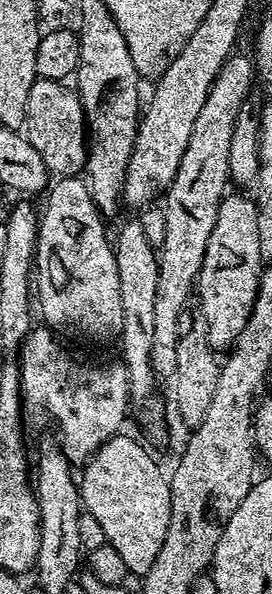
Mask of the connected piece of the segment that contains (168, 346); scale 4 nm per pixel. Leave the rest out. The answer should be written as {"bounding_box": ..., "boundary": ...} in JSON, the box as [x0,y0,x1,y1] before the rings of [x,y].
{"bounding_box":[150,51,256,378],"boundary":[[[237,51],[235,54],[228,57],[228,60],[222,66],[222,70],[218,70],[218,78],[214,78],[214,82],[210,86],[210,94],[206,98],[206,102],[202,106],[202,110],[198,110],[198,119],[194,121],[194,126],[190,130],[190,142],[186,142],[186,150],[182,154],[182,162],[178,162],[178,174],[174,174],[174,182],[170,182],[168,191],[163,193],[162,201],[162,213],[164,217],[164,223],[166,224],[166,238],[163,244],[159,245],[158,248],[158,259],[160,262],[160,269],[158,270],[158,294],[154,294],[154,346],[150,352],[150,362],[152,363],[153,370],[156,371],[157,377],[160,378],[171,378],[175,374],[175,366],[177,366],[177,351],[178,342],[180,340],[180,325],[178,324],[178,316],[182,314],[189,307],[190,301],[188,299],[193,299],[194,289],[197,287],[200,271],[204,265],[204,259],[206,258],[206,246],[210,242],[210,234],[214,230],[214,226],[218,222],[218,210],[220,209],[220,204],[224,200],[226,193],[230,188],[230,181],[228,175],[230,174],[230,137],[234,135],[234,122],[238,122],[238,114],[245,108],[246,101],[244,100],[248,96],[248,91],[251,90],[252,84],[254,88],[254,79],[256,76],[256,68],[254,65],[254,60],[251,55],[248,56],[244,52]]]}

